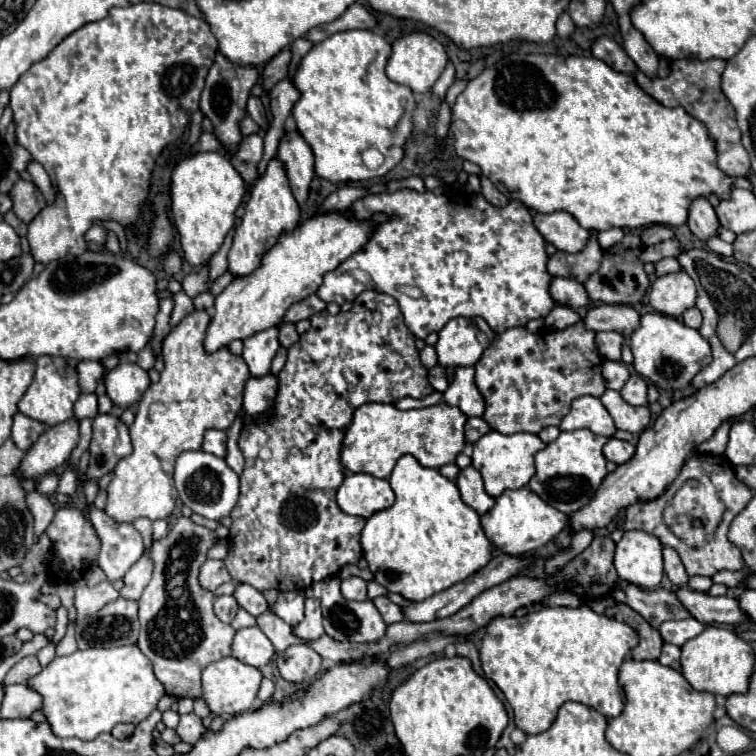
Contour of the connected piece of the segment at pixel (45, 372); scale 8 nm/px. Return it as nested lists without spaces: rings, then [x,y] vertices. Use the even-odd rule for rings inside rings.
[[[45,355],[35,359],[35,377],[27,393],[19,401],[19,411],[35,421],[57,425],[73,417],[73,403],[77,401],[77,397],[79,397],[79,385],[77,385],[75,369],[71,369],[63,357]]]

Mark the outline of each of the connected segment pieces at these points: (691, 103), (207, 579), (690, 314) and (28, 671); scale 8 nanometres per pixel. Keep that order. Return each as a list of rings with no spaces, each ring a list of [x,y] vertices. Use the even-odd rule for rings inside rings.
[[[679,59],[671,63],[671,73],[665,79],[649,79],[643,73],[635,73],[633,79],[635,83],[649,93],[653,99],[657,99],[661,105],[665,107],[683,107],[693,119],[701,121],[707,127],[709,137],[715,141],[715,151],[717,151],[717,167],[727,173],[729,177],[745,177],[751,171],[751,163],[749,163],[749,155],[741,143],[741,131],[737,127],[735,121],[735,111],[731,107],[731,103],[725,99],[725,95],[721,93],[721,73],[725,69],[725,61],[723,59],[711,59],[705,61],[705,67],[701,61],[697,59]],[[703,69],[703,71],[699,71]],[[703,73],[705,73],[705,81],[703,81]],[[679,79],[685,79],[691,83],[687,95],[683,99],[675,99],[671,95],[671,85]]]
[[[207,559],[199,569],[199,585],[207,591],[215,591],[219,585],[231,581],[227,567],[221,559]]]
[[[691,307],[691,309],[687,309],[683,313],[683,323],[687,327],[691,327],[691,329],[699,329],[701,327],[701,321],[703,321],[703,317],[701,317],[701,313],[699,313],[697,307]]]
[[[27,655],[21,661],[17,661],[5,675],[5,679],[1,681],[3,687],[13,685],[13,683],[27,683],[29,677],[33,677],[35,673],[39,673],[41,665],[35,663],[35,655]]]

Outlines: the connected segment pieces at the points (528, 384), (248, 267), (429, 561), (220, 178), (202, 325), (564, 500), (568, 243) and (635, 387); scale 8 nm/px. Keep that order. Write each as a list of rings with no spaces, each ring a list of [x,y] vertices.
[[[583,321],[563,331],[529,333],[525,327],[515,327],[499,333],[475,365],[475,383],[485,399],[483,419],[493,431],[499,433],[527,431],[537,435],[543,427],[559,425],[577,397],[601,397],[605,391],[605,383],[601,377],[601,357],[595,347],[595,333],[583,329]]]
[[[273,159],[263,177],[255,183],[251,191],[251,199],[245,207],[245,215],[241,225],[235,231],[233,245],[229,251],[229,273],[235,277],[245,277],[253,273],[259,265],[263,255],[279,241],[281,233],[291,233],[299,225],[299,205],[291,193],[287,175],[283,165]]]
[[[403,455],[389,477],[389,483],[395,493],[395,503],[389,509],[377,511],[373,517],[369,517],[359,539],[369,571],[379,585],[387,587],[391,593],[403,595],[409,601],[425,601],[427,597],[477,573],[491,561],[493,545],[481,529],[477,511],[463,503],[455,481],[443,477],[437,469],[421,467],[415,457]]]
[[[221,151],[183,155],[171,173],[171,213],[181,235],[185,259],[191,265],[203,265],[219,251],[225,235],[235,223],[235,209],[245,195],[245,181]]]
[[[205,311],[187,315],[163,341],[165,369],[157,383],[151,383],[141,397],[135,421],[129,427],[133,453],[117,463],[113,479],[107,487],[105,513],[115,523],[133,523],[137,517],[167,519],[177,501],[173,483],[175,459],[183,451],[201,449],[203,431],[229,429],[237,411],[243,405],[243,387],[251,377],[243,357],[235,357],[229,349],[219,349],[207,355],[203,337],[209,325]]]
[[[589,429],[563,431],[555,441],[547,443],[547,447],[537,453],[537,473],[527,483],[527,487],[561,513],[571,515],[573,511],[579,511],[583,505],[587,505],[587,501],[591,501],[607,475],[607,461],[601,453],[605,443],[607,437],[599,437]]]
[[[555,211],[555,213],[537,213],[533,217],[533,223],[537,231],[543,235],[543,239],[551,245],[555,245],[559,251],[577,253],[587,243],[589,231],[583,229],[569,213]]]
[[[631,375],[619,393],[633,407],[647,405],[647,383],[639,375]]]

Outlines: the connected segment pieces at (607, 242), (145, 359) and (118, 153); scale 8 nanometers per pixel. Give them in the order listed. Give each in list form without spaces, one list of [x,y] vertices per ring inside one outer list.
[[[607,229],[607,231],[601,231],[599,233],[599,245],[603,247],[603,249],[609,249],[611,245],[615,245],[615,243],[619,243],[621,239],[623,239],[623,229]]]
[[[153,337],[150,338],[148,344],[146,345],[146,349],[143,349],[138,352],[138,365],[144,370],[148,371],[154,367],[155,357],[153,357],[152,348]]]
[[[135,3],[135,5],[127,5],[127,7],[113,7],[109,11],[109,15],[101,21],[93,21],[83,25],[81,29],[77,29],[75,33],[71,33],[69,37],[65,37],[47,59],[35,63],[27,75],[23,75],[17,85],[11,89],[11,101],[9,107],[13,109],[13,123],[15,123],[15,135],[17,135],[17,143],[21,147],[25,147],[29,151],[29,155],[39,161],[49,179],[51,185],[55,185],[57,189],[57,199],[47,205],[45,209],[39,211],[39,215],[29,223],[29,233],[27,233],[27,241],[31,247],[31,255],[35,257],[35,261],[47,265],[51,261],[57,261],[65,255],[79,255],[85,251],[85,233],[93,227],[95,221],[117,221],[123,227],[129,227],[133,231],[135,237],[139,237],[141,231],[141,221],[143,221],[143,209],[147,205],[147,197],[149,197],[149,189],[151,189],[151,173],[155,167],[157,157],[161,155],[161,151],[173,143],[175,139],[179,139],[189,123],[191,113],[195,111],[201,91],[203,91],[203,81],[207,77],[209,67],[213,65],[217,53],[217,45],[215,45],[215,37],[209,29],[209,25],[203,19],[191,17],[179,9],[171,9],[171,7],[163,7],[159,3]]]

